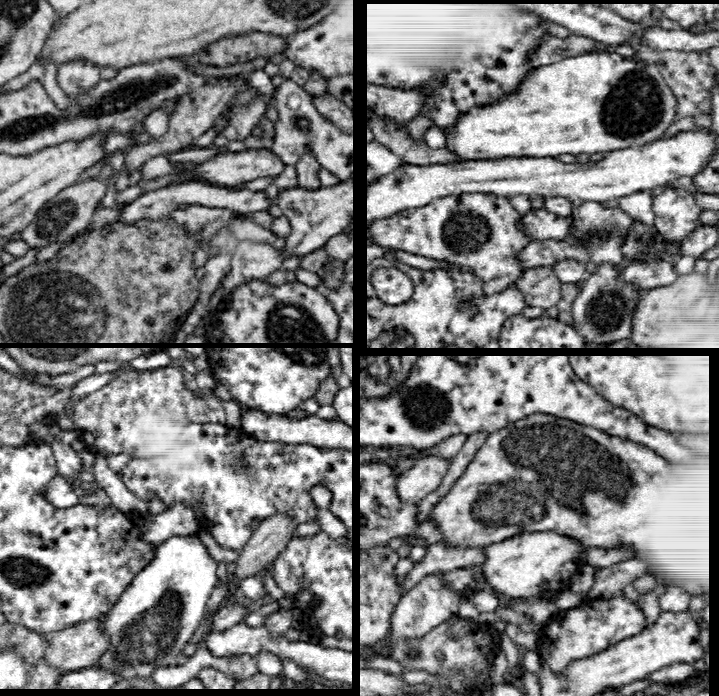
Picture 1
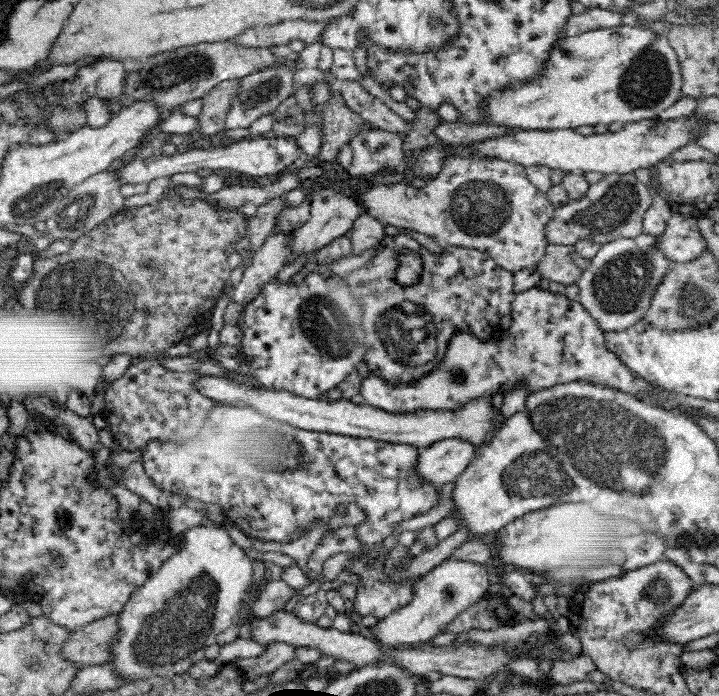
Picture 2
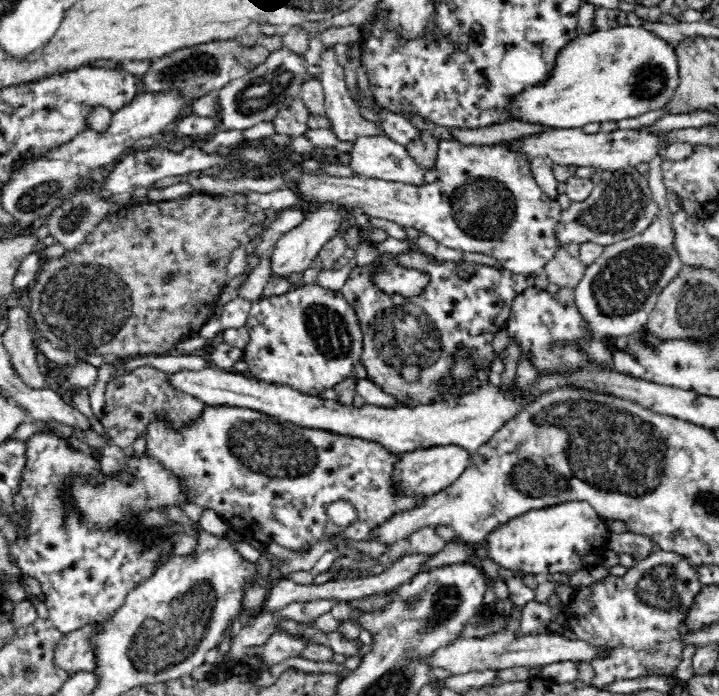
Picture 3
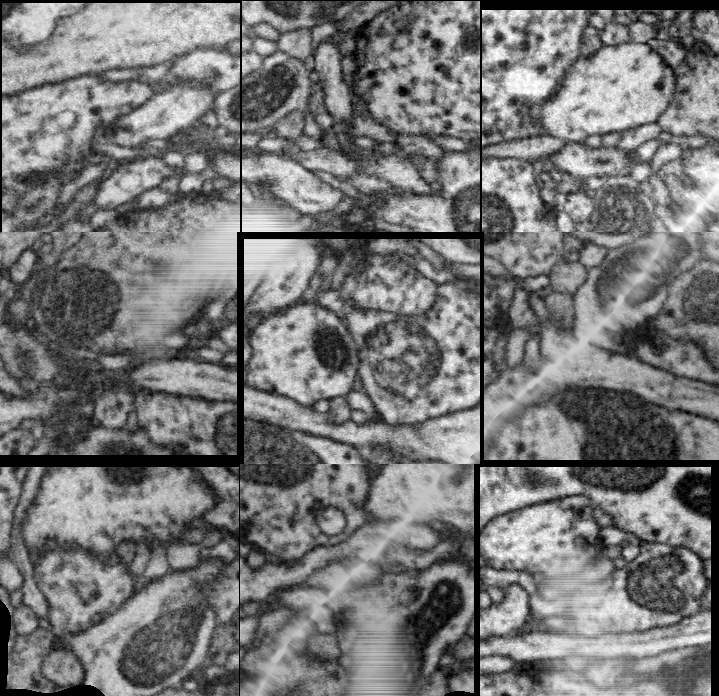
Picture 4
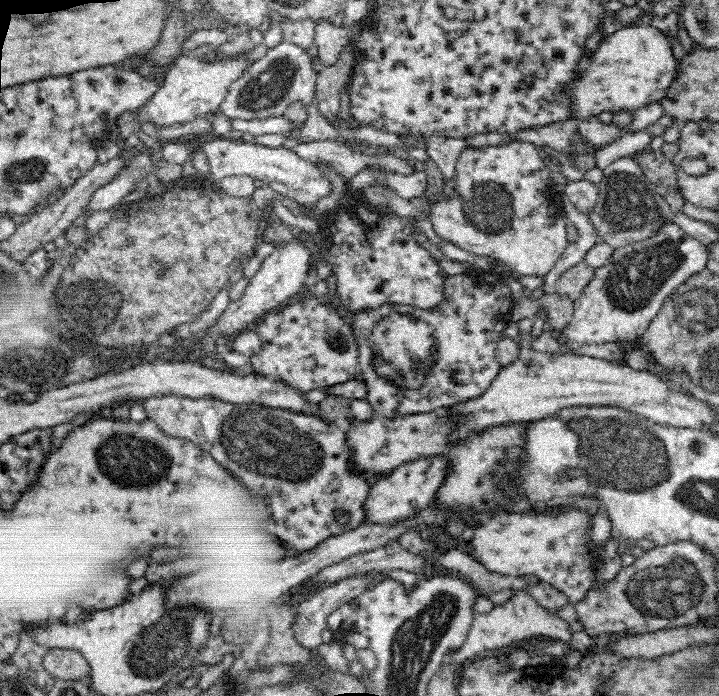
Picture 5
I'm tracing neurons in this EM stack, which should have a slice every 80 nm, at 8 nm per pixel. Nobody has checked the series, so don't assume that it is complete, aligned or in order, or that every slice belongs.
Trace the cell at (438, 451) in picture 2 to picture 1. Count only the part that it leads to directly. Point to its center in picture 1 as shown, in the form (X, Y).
(425, 478)

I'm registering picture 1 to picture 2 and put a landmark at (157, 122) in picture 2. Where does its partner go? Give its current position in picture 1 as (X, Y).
(132, 135)

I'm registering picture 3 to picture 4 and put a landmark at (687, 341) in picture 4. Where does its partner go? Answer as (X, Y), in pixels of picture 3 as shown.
(678, 351)

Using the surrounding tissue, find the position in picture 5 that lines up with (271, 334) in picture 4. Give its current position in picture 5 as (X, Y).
(272, 322)

